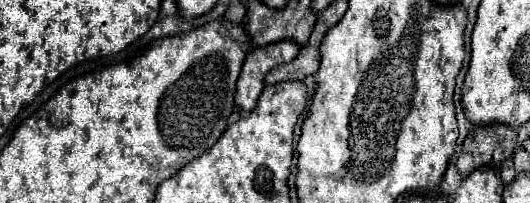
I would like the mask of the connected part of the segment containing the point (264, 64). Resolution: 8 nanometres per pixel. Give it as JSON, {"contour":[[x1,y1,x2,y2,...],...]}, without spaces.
{"contour":[[290,39,252,49,250,55,246,57,242,75,238,79,236,105,242,107,244,111,254,109,256,101,264,89,266,73,280,63,290,63,298,53,300,53,300,45]]}

